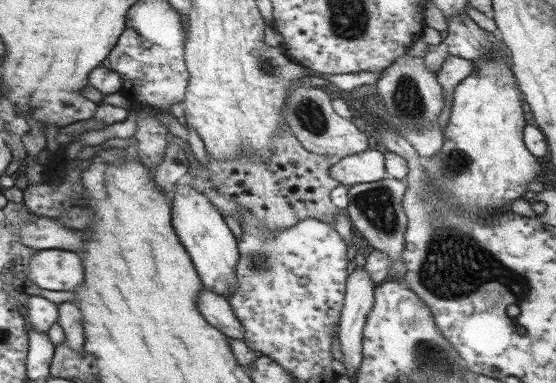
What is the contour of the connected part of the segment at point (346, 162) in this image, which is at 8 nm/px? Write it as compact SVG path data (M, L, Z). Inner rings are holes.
M370 148L362 154L338 159L331 168L331 175L341 185L347 187L360 183L371 183L388 177L384 169L384 154Z

